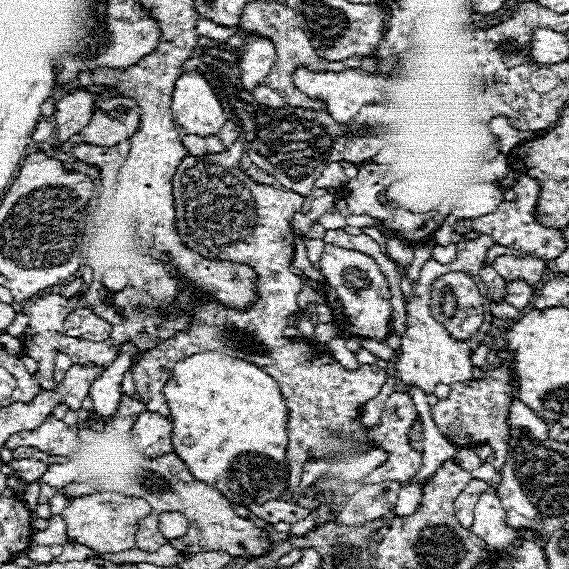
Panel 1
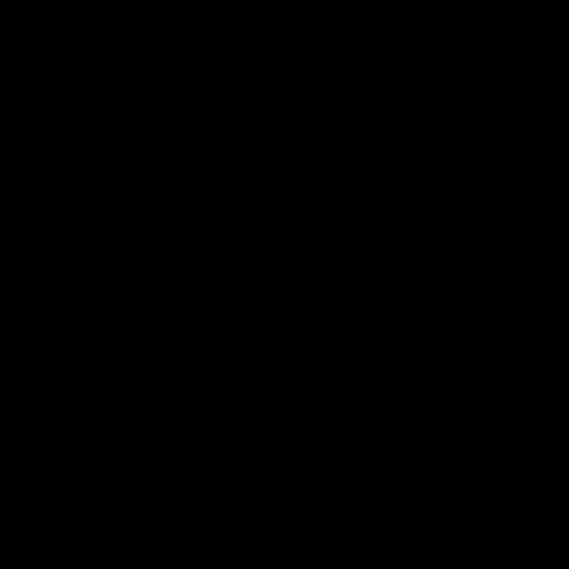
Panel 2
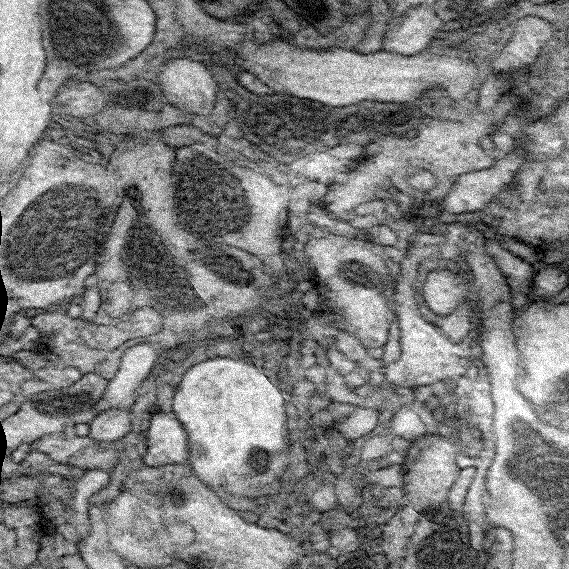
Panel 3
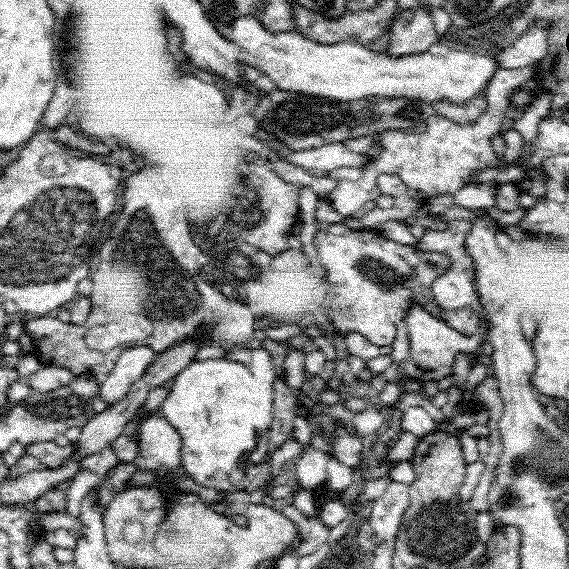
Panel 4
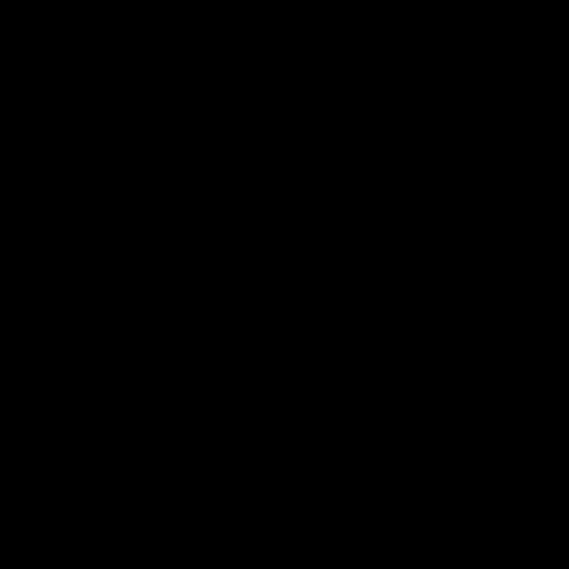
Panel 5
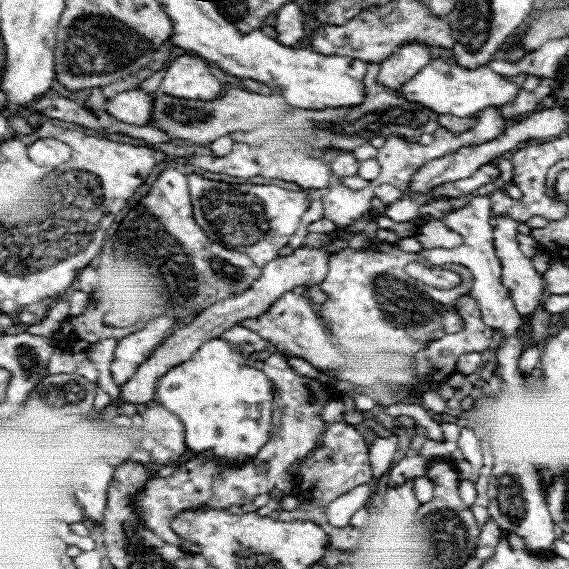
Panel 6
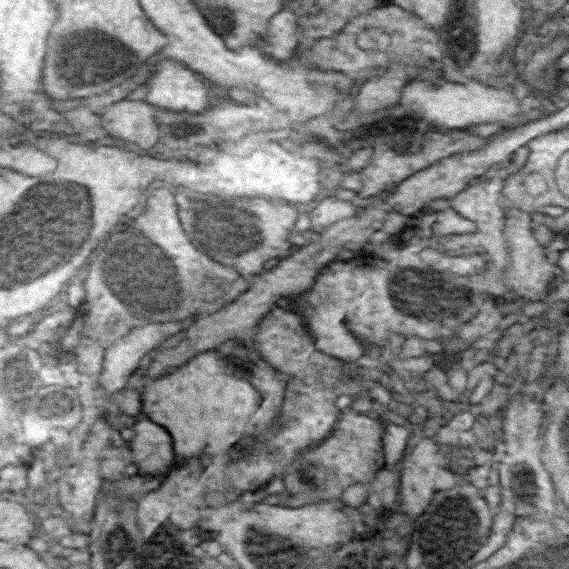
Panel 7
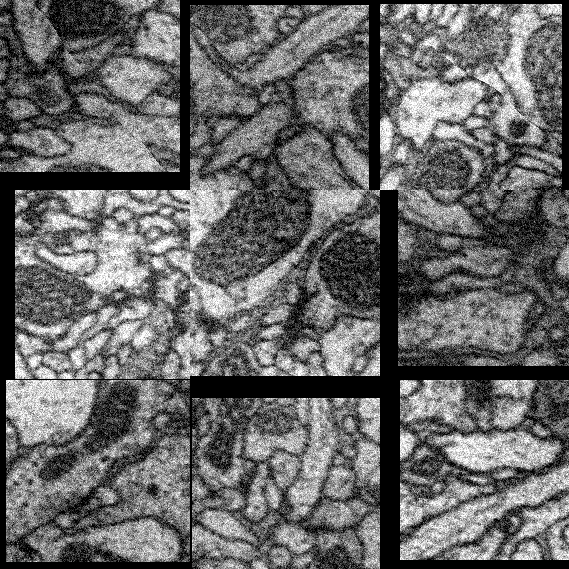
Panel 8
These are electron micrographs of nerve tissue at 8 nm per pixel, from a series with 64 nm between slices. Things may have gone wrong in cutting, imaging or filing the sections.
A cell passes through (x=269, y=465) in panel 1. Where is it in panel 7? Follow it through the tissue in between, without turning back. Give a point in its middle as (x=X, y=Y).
(x=209, y=413)

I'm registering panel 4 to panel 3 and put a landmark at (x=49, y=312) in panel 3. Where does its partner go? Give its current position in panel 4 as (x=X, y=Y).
(x=40, y=316)

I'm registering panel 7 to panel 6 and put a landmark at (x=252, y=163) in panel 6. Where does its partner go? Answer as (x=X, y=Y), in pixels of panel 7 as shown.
(x=239, y=176)

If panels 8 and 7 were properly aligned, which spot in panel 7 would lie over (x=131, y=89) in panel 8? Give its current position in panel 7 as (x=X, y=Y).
(x=142, y=134)

